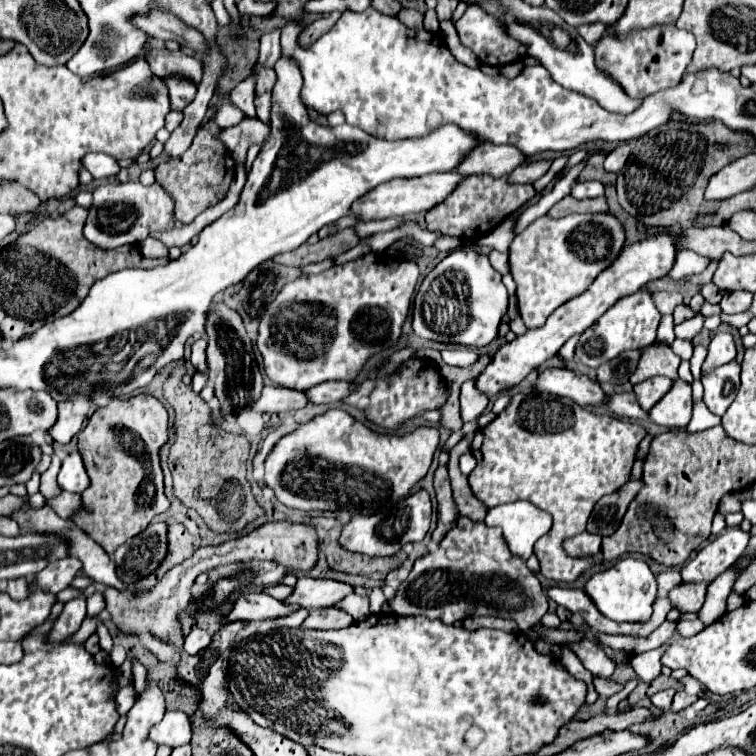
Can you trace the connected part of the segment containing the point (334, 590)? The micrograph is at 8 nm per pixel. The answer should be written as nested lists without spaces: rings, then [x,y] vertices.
[[[298,578],[294,592],[286,598],[286,604],[298,604],[304,610],[318,610],[344,600],[352,592],[352,586],[336,580]]]

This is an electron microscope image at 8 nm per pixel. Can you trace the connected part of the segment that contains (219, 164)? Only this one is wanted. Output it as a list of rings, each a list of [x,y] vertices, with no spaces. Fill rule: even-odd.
[[[210,122],[204,128],[198,130],[192,146],[180,154],[178,158],[172,158],[168,162],[160,162],[156,172],[156,182],[168,192],[174,200],[175,219],[182,224],[190,224],[200,212],[204,212],[208,206],[220,202],[228,186],[234,178],[234,160],[226,154],[226,146],[222,146],[220,140],[214,138],[218,128]]]

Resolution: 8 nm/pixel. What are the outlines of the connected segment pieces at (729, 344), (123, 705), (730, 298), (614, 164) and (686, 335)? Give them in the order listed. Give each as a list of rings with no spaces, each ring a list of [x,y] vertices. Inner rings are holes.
[[[718,332],[708,348],[708,358],[702,366],[702,370],[714,370],[726,362],[732,362],[736,358],[736,346],[730,332]]]
[[[132,682],[132,684],[126,684],[124,688],[120,688],[120,692],[118,692],[118,696],[116,696],[116,704],[118,704],[118,712],[120,712],[122,716],[126,716],[128,710],[136,704],[136,698],[134,698],[134,696],[138,696],[138,692],[136,692],[136,688],[134,688],[134,682]]]
[[[726,292],[720,302],[720,308],[724,314],[738,314],[748,310],[750,304],[752,304],[750,292]]]
[[[620,144],[620,146],[616,146],[610,154],[606,154],[606,160],[604,160],[604,170],[606,170],[606,172],[618,172],[618,170],[626,164],[628,154],[630,154],[628,144]]]
[[[698,314],[696,318],[692,320],[686,320],[682,324],[678,324],[674,330],[676,330],[676,338],[682,338],[682,340],[692,340],[700,330],[702,330],[702,324],[704,324],[704,316]]]

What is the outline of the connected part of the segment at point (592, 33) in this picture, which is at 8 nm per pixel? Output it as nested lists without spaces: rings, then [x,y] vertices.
[[[596,22],[596,24],[584,24],[584,26],[578,26],[576,30],[578,30],[578,34],[580,34],[588,44],[594,44],[594,42],[596,42],[596,38],[600,38],[600,36],[602,36],[604,28],[606,28],[604,24]]]

